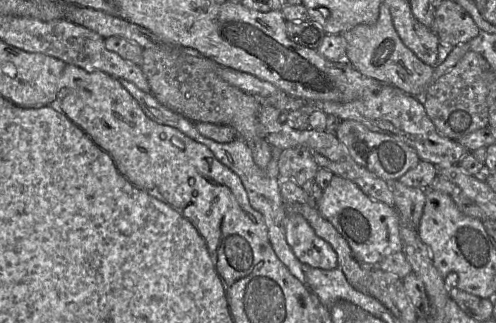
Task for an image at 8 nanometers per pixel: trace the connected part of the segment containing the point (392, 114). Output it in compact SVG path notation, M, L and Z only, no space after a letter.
M383 85L377 92L367 97L347 103L316 101L307 104L311 109L337 116L341 121L354 120L373 132L399 138L416 150L420 160L435 166L457 165L462 157L470 153L458 141L451 140L438 132L428 117L421 98L406 94L392 85Z

